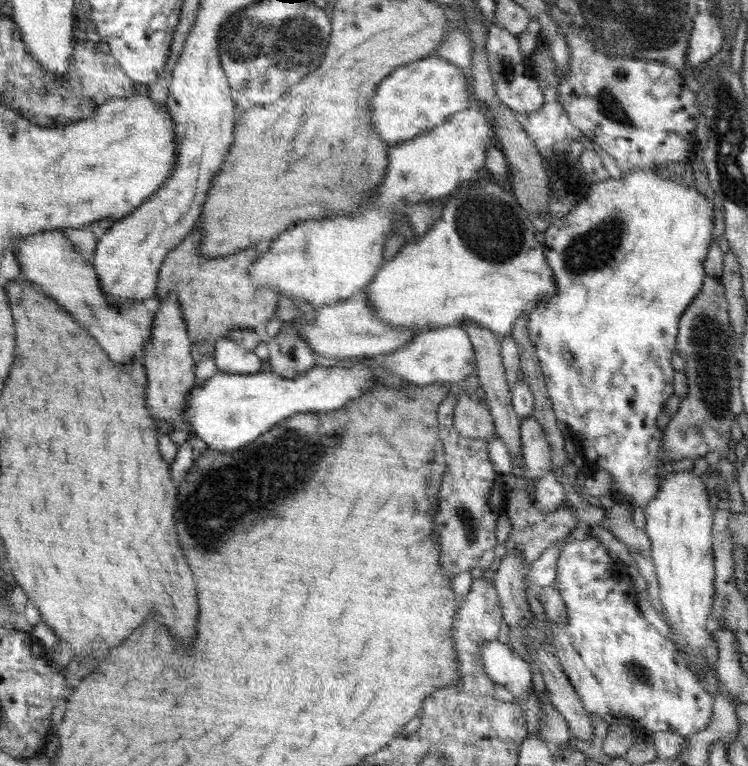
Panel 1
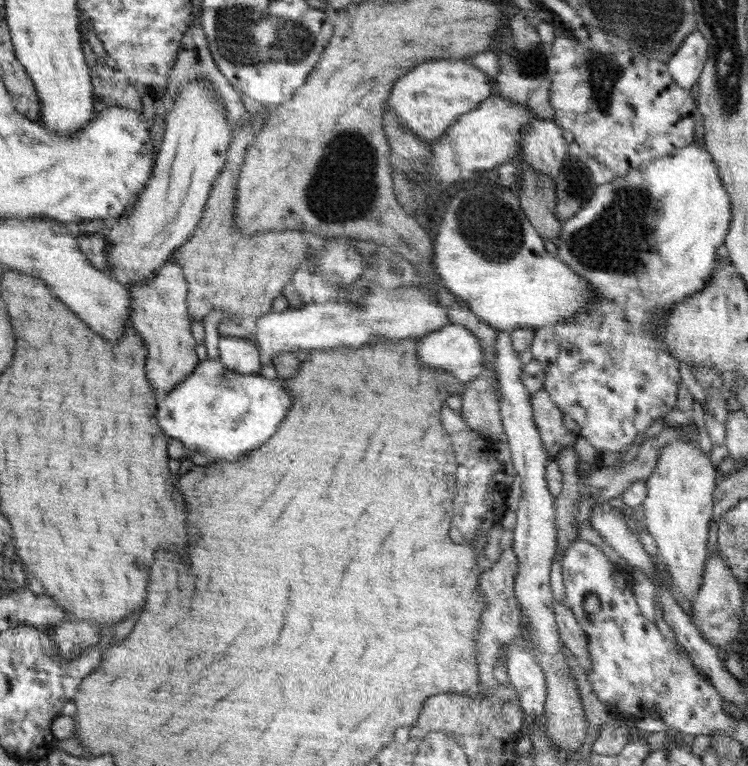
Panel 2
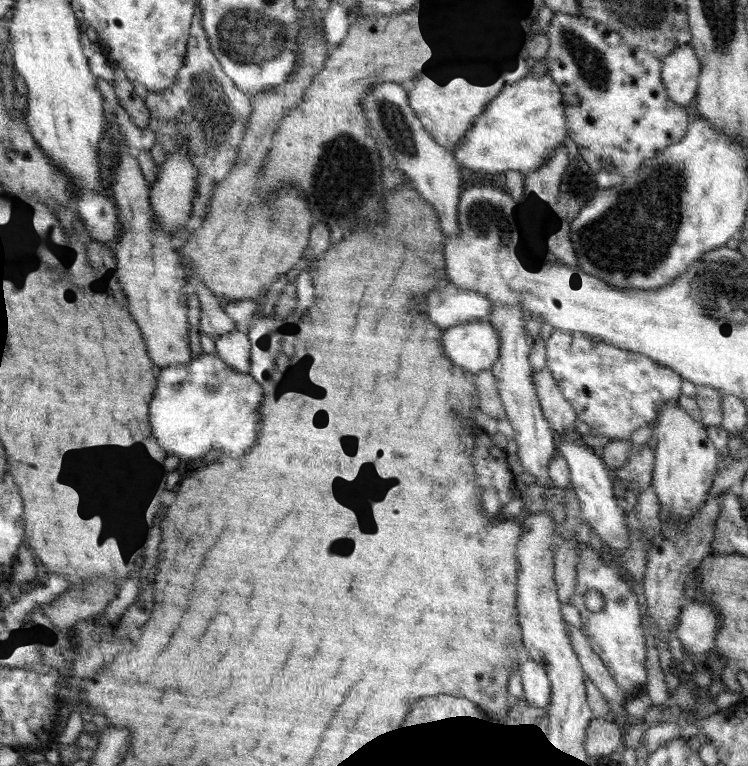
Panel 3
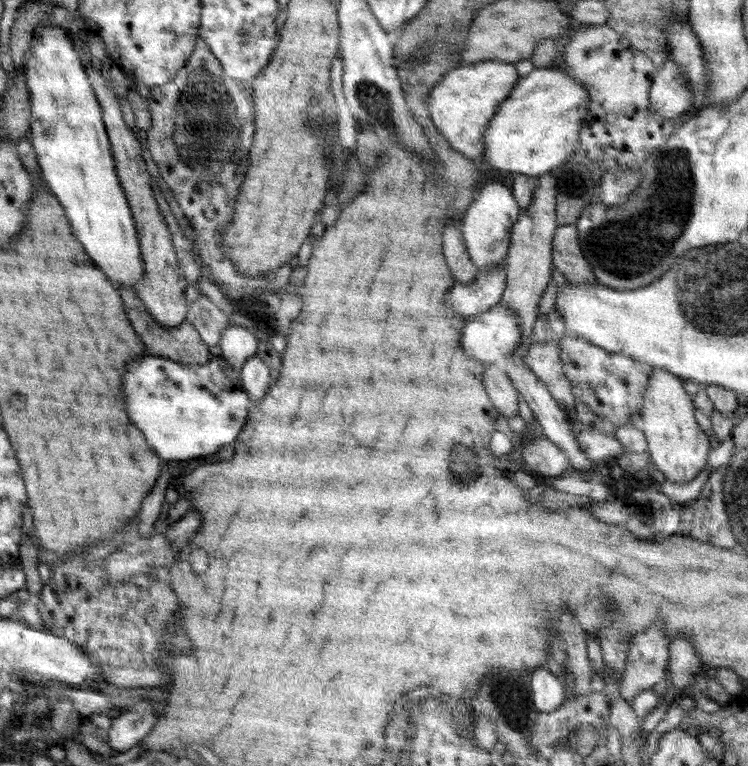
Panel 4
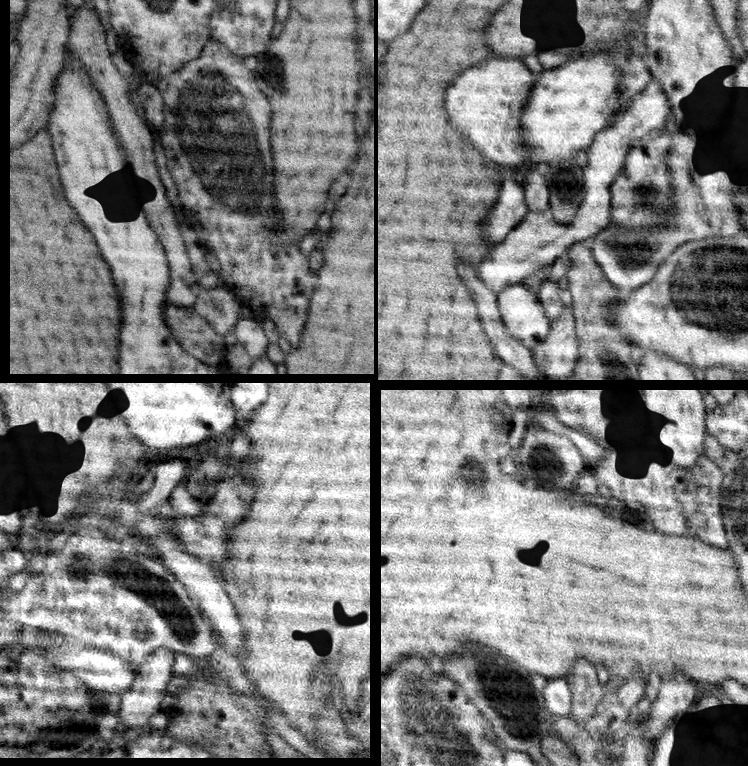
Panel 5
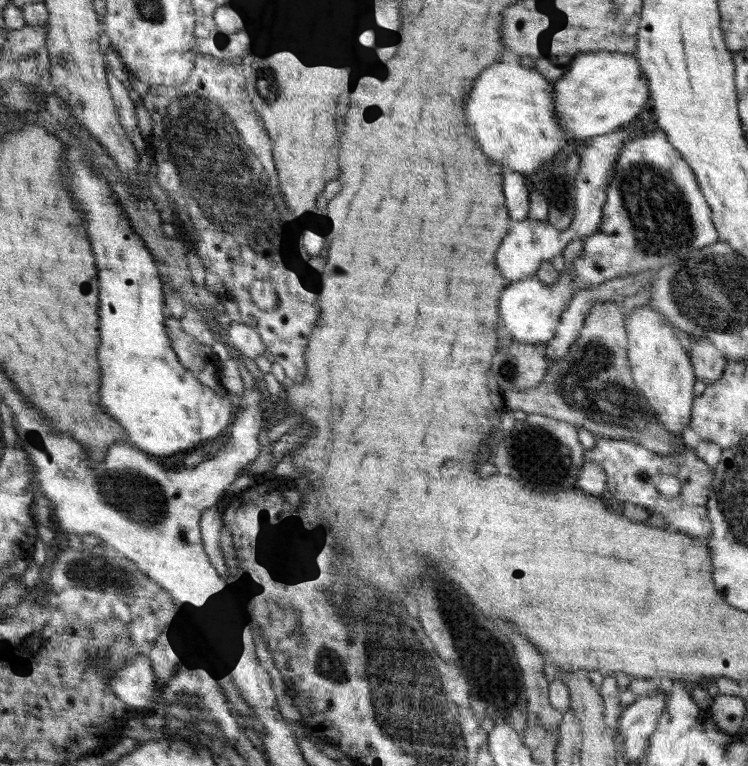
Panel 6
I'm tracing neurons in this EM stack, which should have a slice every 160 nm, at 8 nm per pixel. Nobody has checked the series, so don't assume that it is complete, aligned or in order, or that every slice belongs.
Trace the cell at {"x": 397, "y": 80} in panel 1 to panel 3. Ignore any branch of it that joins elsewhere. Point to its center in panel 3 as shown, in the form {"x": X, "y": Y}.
{"x": 448, "y": 98}

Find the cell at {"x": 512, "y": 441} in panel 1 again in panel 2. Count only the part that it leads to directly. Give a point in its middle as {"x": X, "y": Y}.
{"x": 322, "y": 161}

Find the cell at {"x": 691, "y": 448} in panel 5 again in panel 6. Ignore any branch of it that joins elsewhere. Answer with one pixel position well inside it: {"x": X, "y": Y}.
{"x": 662, "y": 370}

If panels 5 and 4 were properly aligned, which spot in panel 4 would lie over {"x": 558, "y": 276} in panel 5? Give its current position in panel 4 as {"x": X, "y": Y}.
{"x": 555, "y": 279}

